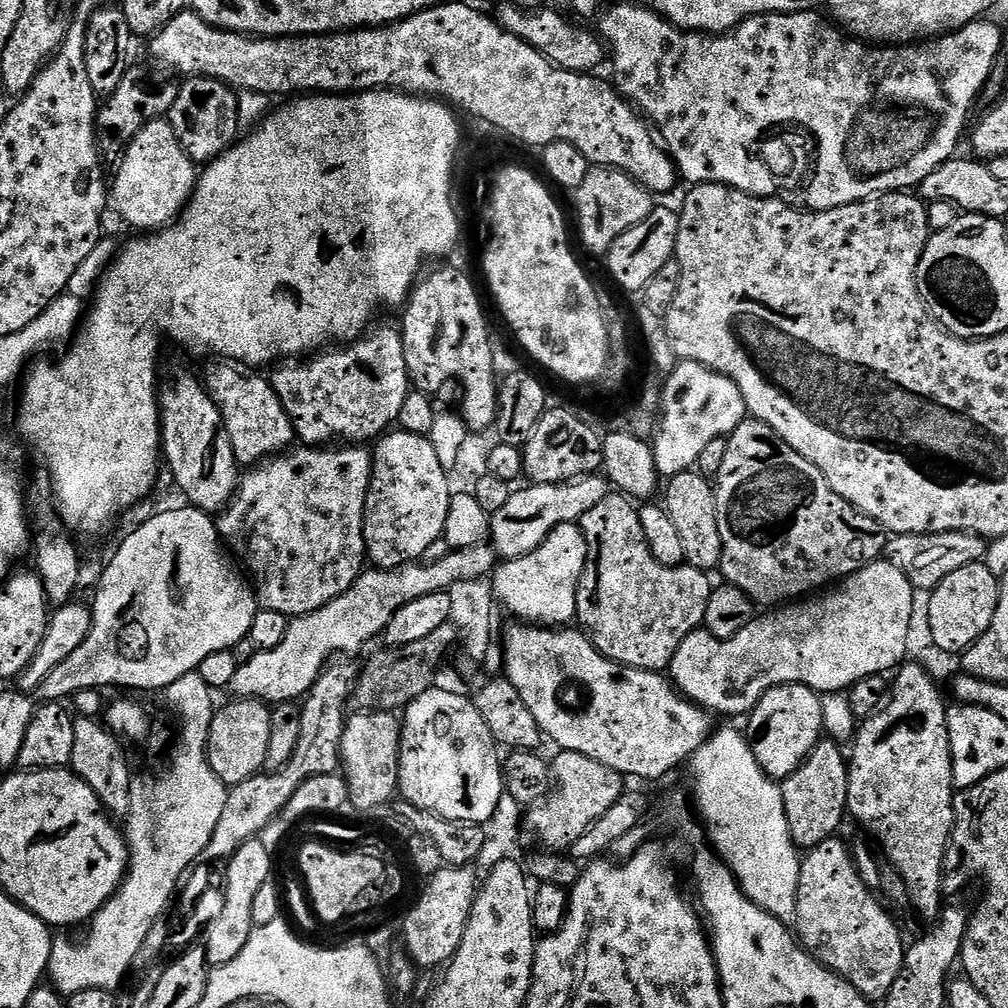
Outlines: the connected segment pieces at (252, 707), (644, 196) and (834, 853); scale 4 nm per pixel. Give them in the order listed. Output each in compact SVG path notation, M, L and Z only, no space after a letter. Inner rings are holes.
M232 698L229 704L215 709L208 735L208 761L210 770L229 786L246 782L246 778L261 775L270 750L270 718L272 708L262 700Z
M589 167L586 178L574 190L576 196L576 228L580 231L580 240L588 252L607 253L610 245L630 226L638 226L654 207L653 193L643 188L638 181L620 172L617 168Z
M829 838L817 848L807 849L800 861L794 935L808 955L842 977L861 996L879 997L887 994L898 978L906 943L883 906L872 897L875 895L857 872L850 850L839 840Z

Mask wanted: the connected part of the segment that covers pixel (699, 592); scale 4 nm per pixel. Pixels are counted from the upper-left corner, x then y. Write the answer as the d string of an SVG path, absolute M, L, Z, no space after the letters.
M609 494L606 498L602 498L602 502L598 502L592 510L586 510L586 514L580 517L578 523L582 534L586 538L586 562L584 569L580 575L580 581L576 587L576 614L575 619L580 620L579 627L583 629L592 644L598 651L608 660L613 660L614 663L623 666L628 670L641 668L647 672L660 672L667 669L669 661L672 660L672 655L678 650L678 646L687 638L691 632L697 631L703 625L704 614L706 612L706 602L710 598L714 584L713 581L707 580L707 575L704 574L688 574L692 576L683 576L683 571L680 568L667 568L662 566L662 562L658 562L650 554L650 550L644 541L642 534L642 526L640 525L640 513L634 507L633 501L623 494Z

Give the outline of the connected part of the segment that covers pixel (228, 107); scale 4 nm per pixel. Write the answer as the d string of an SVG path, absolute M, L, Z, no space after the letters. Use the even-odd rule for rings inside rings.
M192 74L185 80L188 81L184 85L181 83L176 89L176 97L166 119L174 130L174 138L178 140L193 164L204 166L231 148L237 137L236 92L223 80L215 80L209 76Z

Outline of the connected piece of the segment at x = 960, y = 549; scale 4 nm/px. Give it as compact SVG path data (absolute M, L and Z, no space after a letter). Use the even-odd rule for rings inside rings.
M927 532L926 534L895 534L887 537L882 553L883 559L892 563L912 583L914 589L931 593L954 570L983 561L988 553L989 541L972 532Z

